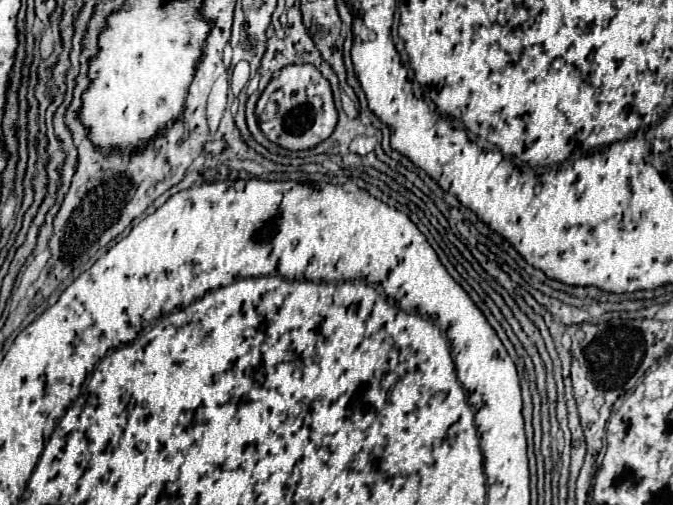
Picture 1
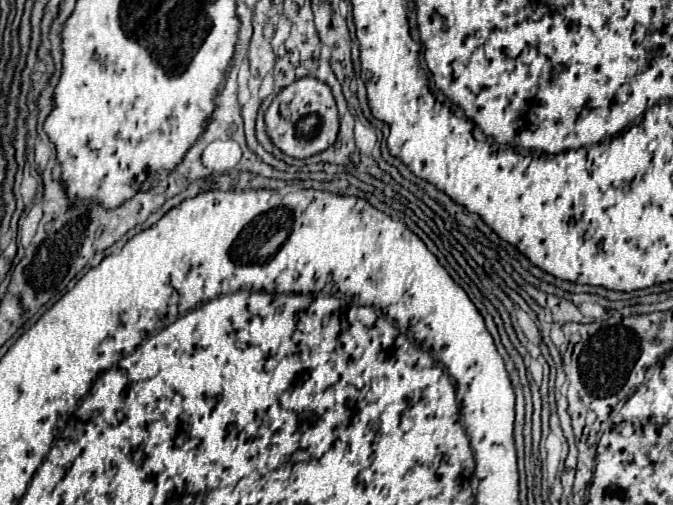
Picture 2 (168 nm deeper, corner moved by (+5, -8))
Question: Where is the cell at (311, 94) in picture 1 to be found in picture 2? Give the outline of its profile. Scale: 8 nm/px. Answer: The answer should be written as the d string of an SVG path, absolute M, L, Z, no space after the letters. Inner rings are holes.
M302 77L284 87L270 103L264 115L266 133L272 143L286 155L306 159L328 149L338 135L338 111L336 101L326 83L314 77Z

